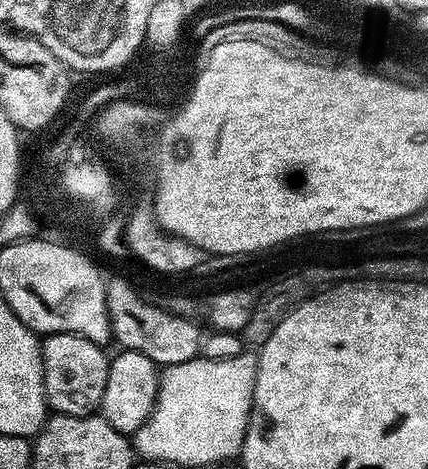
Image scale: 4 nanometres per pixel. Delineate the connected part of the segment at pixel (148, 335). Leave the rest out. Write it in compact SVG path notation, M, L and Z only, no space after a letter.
M126 279L109 280L106 283L106 304L108 305L108 317L110 318L110 333L113 342L119 348L144 353L144 357L152 357L152 361L162 367L171 367L184 361L192 361L199 358L202 350L203 332L198 332L198 327L192 320L186 319L185 314L175 314L173 311L166 311L150 303L149 298L138 296L138 291Z

